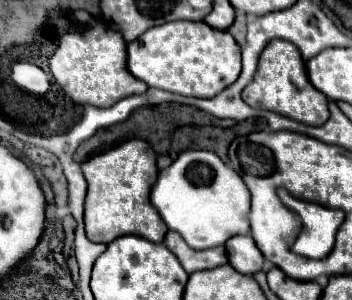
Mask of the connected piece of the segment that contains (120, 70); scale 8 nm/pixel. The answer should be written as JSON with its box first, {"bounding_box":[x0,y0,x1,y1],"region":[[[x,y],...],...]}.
{"bounding_box":[50,19,148,107],"region":[[[90,19],[86,31],[82,33],[66,33],[60,39],[56,53],[50,57],[50,71],[56,83],[64,89],[64,93],[80,105],[94,105],[94,107],[110,107],[116,101],[144,93],[148,85],[128,73],[126,67],[126,41],[120,33],[108,29],[104,23]]]}

